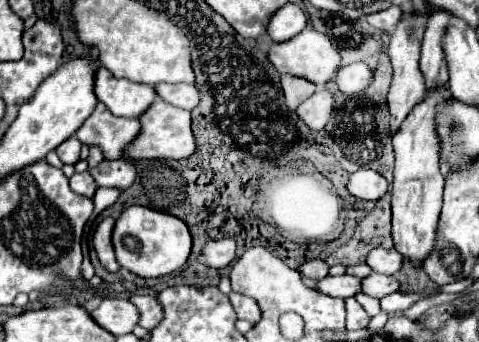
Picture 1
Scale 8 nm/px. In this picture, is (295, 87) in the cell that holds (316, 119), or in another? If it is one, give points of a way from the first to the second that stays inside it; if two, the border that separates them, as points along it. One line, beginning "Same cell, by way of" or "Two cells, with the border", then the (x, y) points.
Two cells, with the border (294, 112), (304, 100), (307, 100), (314, 94), (317, 87)

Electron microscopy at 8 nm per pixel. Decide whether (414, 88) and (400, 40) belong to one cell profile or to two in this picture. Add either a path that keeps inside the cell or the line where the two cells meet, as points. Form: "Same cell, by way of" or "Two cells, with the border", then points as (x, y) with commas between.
Same cell, by way of (407, 63)

